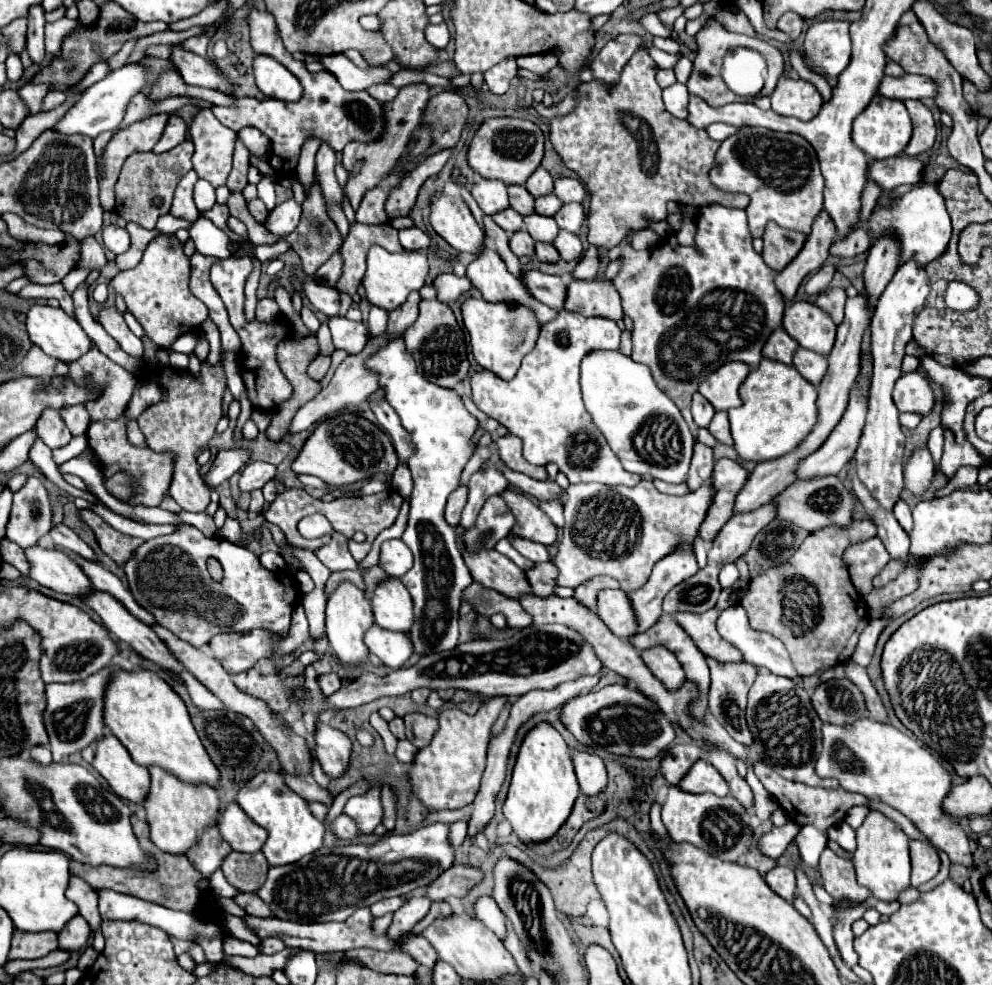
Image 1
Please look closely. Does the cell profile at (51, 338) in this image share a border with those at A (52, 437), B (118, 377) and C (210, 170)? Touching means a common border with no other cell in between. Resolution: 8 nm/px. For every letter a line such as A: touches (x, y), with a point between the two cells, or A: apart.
A: apart
B: touches (81, 356)
C: apart

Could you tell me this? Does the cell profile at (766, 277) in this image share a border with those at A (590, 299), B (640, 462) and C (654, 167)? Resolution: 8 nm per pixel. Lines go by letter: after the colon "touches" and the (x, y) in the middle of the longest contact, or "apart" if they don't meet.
A: touches (618, 294)
B: touches (665, 393)
C: touches (723, 206)

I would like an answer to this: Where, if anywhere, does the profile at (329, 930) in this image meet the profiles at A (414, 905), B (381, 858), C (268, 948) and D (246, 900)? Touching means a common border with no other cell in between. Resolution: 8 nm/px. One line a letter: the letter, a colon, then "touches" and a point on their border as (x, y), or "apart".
A: touches (389, 938)
B: touches (321, 922)
C: touches (276, 937)
D: touches (261, 917)

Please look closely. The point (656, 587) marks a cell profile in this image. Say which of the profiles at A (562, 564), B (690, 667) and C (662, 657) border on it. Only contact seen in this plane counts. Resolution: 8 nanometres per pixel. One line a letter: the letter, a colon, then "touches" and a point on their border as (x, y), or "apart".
A: touches (653, 568)
B: touches (651, 626)
C: apart

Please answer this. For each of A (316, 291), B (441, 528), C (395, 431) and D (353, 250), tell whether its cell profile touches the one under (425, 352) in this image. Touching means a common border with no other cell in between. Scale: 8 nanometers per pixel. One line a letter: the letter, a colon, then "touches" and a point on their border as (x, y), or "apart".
A: apart
B: touches (418, 371)
C: apart
D: apart

